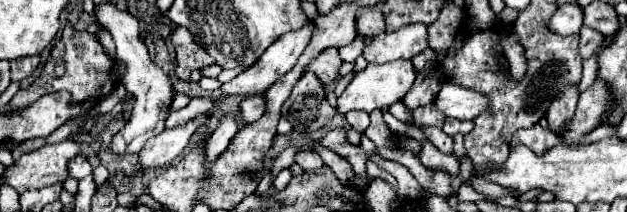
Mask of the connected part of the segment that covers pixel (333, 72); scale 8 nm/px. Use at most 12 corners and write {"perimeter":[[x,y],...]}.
{"perimeter":[[326,49],[308,71],[316,71],[324,85],[338,79],[342,59],[338,49]]}

